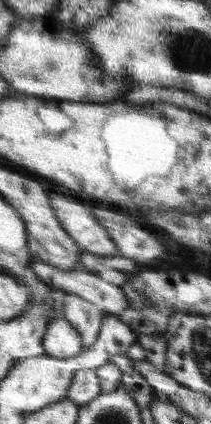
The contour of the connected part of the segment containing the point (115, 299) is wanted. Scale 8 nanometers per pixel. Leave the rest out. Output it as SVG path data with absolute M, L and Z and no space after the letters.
M34 260L27 265L37 273L41 281L76 294L109 314L127 310L131 306L125 291L118 285L106 282L98 273L79 267L76 270L66 271Z

